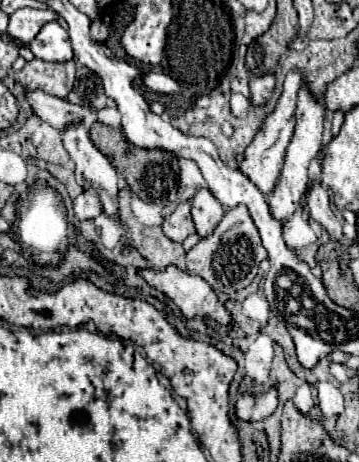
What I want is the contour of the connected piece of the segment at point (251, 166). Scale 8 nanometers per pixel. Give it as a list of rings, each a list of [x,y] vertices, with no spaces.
[[[291,70],[285,78],[283,84],[283,94],[281,100],[277,102],[277,108],[273,114],[269,114],[265,118],[263,130],[253,138],[253,142],[247,146],[247,150],[243,152],[243,162],[239,164],[239,170],[263,192],[263,194],[273,194],[275,184],[279,182],[279,172],[283,168],[283,160],[285,160],[285,150],[287,144],[293,136],[295,130],[295,104],[297,104],[297,92],[301,88],[301,74],[297,70]]]

